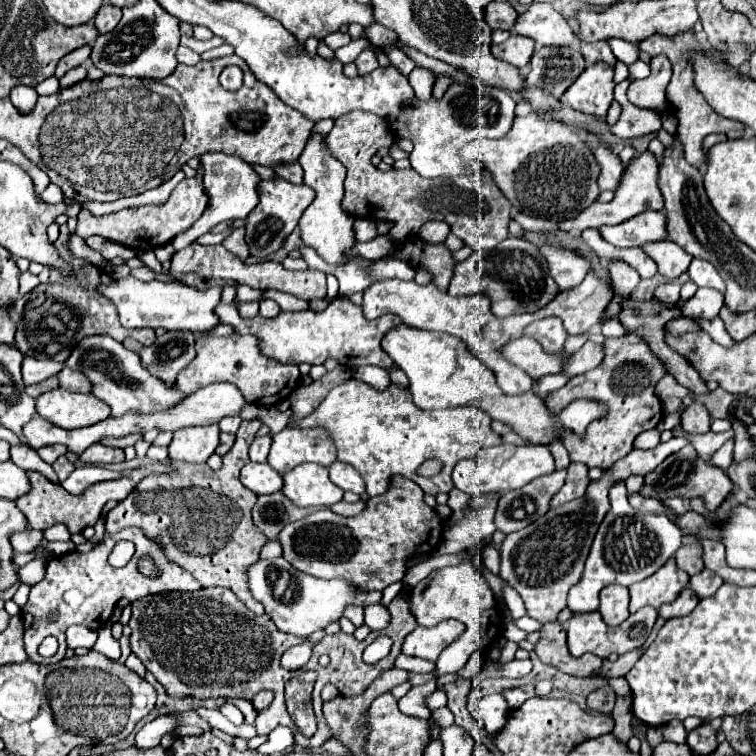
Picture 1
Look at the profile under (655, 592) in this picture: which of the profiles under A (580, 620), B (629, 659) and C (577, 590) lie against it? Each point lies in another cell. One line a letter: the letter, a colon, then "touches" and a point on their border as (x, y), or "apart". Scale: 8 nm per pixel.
A: touches (645, 606)
B: apart
C: touches (652, 573)

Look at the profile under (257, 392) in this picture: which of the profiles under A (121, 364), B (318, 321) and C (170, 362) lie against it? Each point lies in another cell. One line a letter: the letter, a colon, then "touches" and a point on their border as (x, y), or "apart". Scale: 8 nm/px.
A: touches (181, 390)
B: touches (263, 352)
C: touches (190, 361)

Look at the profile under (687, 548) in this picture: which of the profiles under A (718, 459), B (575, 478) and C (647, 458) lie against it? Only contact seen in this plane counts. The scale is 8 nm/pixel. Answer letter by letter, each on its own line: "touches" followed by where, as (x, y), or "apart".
A: apart
B: apart
C: apart

